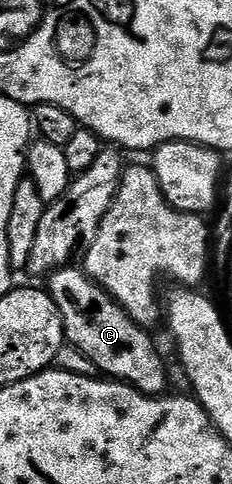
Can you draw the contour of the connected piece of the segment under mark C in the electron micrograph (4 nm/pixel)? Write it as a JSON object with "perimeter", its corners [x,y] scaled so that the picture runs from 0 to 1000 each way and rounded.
{"perimeter":[[[276,552],[216,566],[194,595],[272,661],[284,711],[375,736],[431,773],[526,787],[608,808],[629,820],[677,820],[724,810],[720,754],[647,696],[638,682],[517,634],[470,607],[392,579],[353,554]]]}

